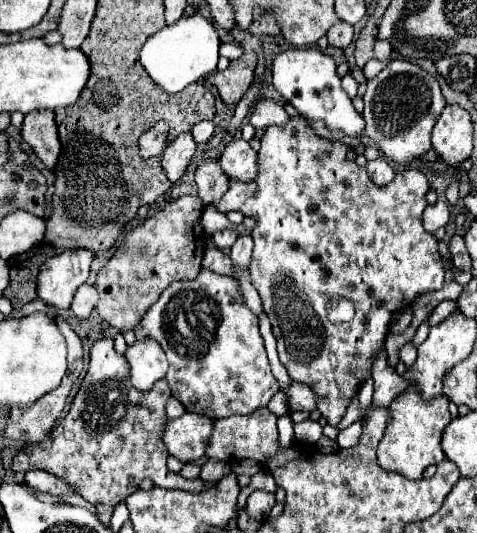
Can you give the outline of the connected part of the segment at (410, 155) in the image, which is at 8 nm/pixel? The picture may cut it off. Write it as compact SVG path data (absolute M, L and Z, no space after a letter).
M393 59L377 77L367 81L367 93L363 101L363 119L367 123L365 133L379 145L389 161L407 165L415 159L421 159L427 151L433 149L431 129L445 107L445 99L437 79L427 71L409 61Z

